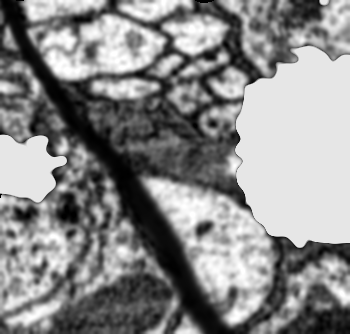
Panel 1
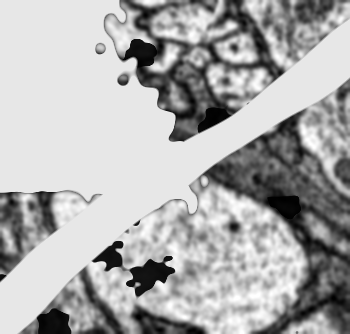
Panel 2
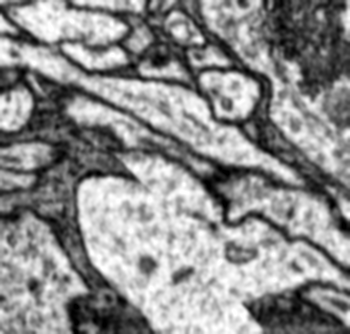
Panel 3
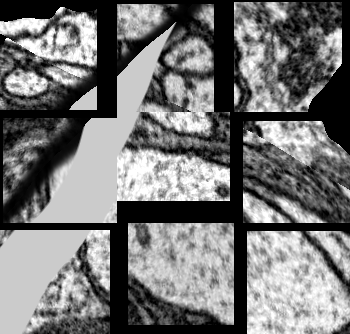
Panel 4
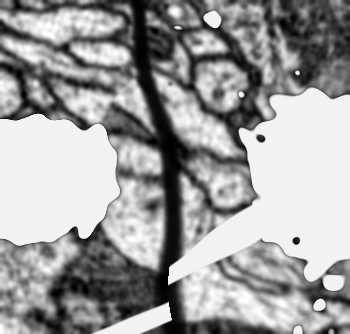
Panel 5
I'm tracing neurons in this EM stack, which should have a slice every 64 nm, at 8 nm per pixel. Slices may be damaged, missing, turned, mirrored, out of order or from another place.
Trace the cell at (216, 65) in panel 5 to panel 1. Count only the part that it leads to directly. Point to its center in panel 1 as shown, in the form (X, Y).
(220, 122)

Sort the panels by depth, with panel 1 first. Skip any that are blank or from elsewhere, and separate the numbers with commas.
1, 2, 4, 3, 5

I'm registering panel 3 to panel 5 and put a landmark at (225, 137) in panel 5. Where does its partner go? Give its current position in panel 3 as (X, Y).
(240, 141)

